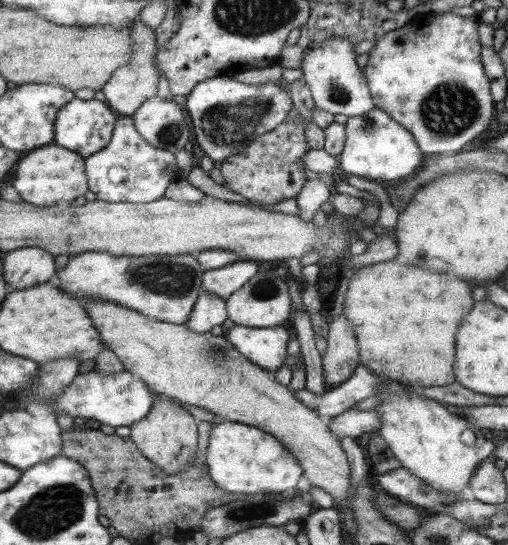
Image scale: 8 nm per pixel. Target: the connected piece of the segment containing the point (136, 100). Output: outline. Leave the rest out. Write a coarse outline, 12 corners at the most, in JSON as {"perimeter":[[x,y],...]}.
{"perimeter":[[133,23],[133,58],[104,84],[106,103],[131,116],[156,97],[154,29]]}

